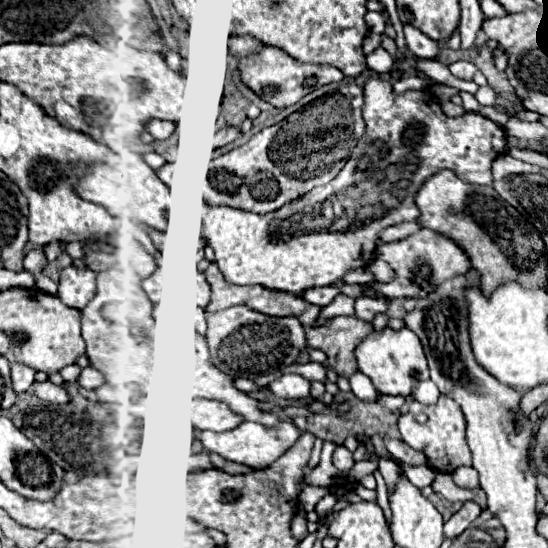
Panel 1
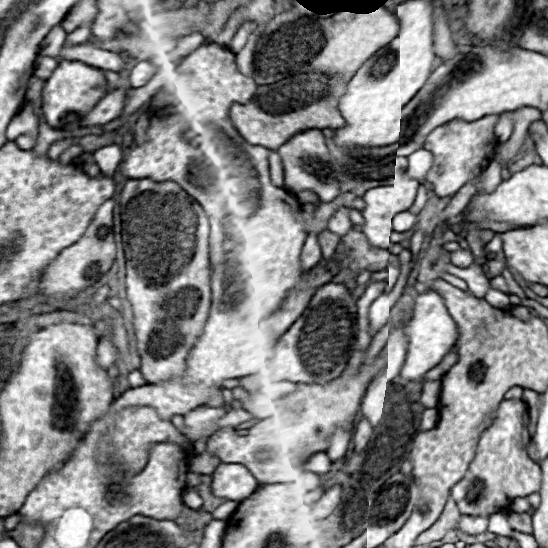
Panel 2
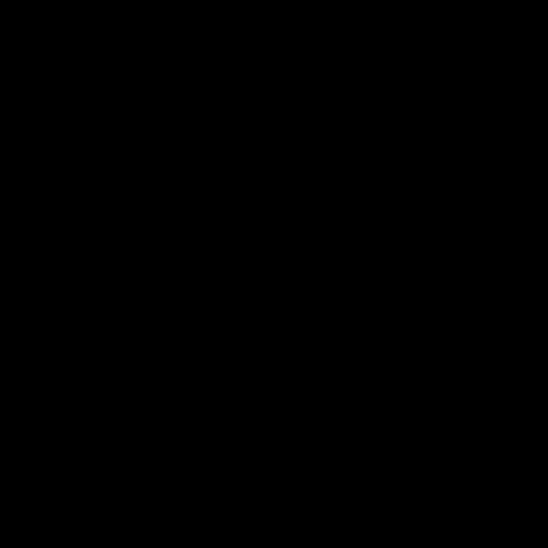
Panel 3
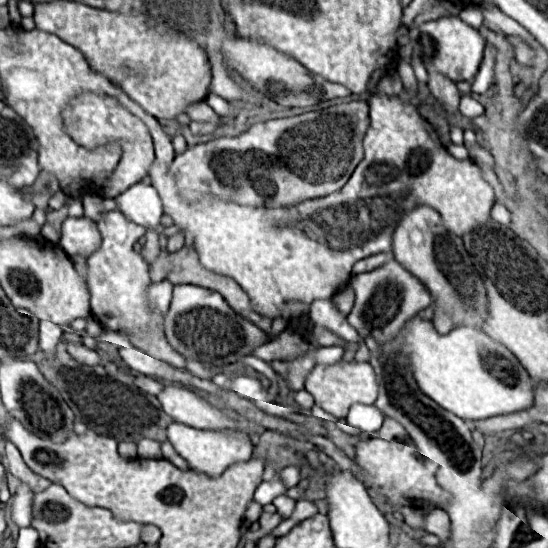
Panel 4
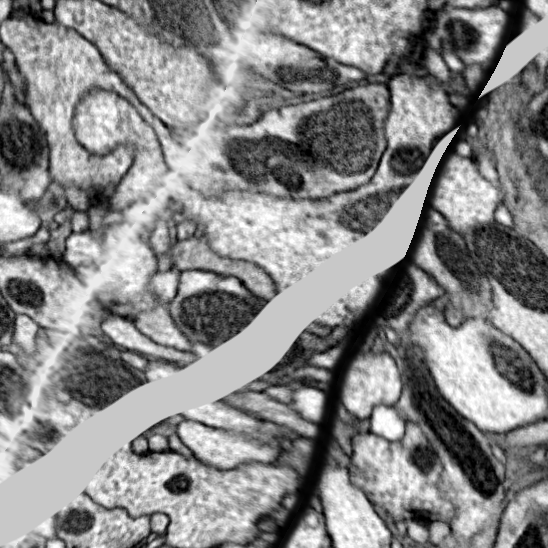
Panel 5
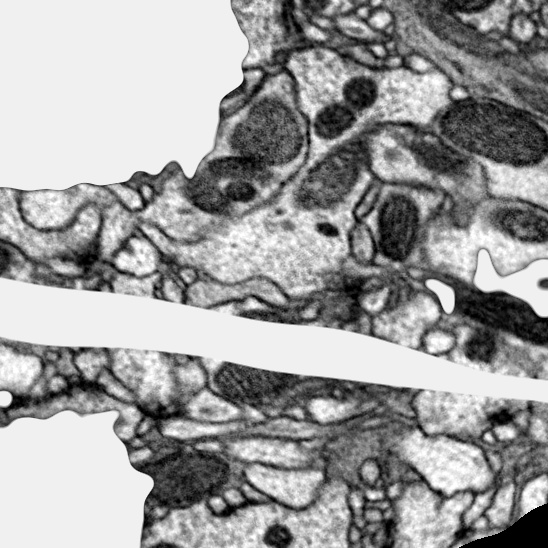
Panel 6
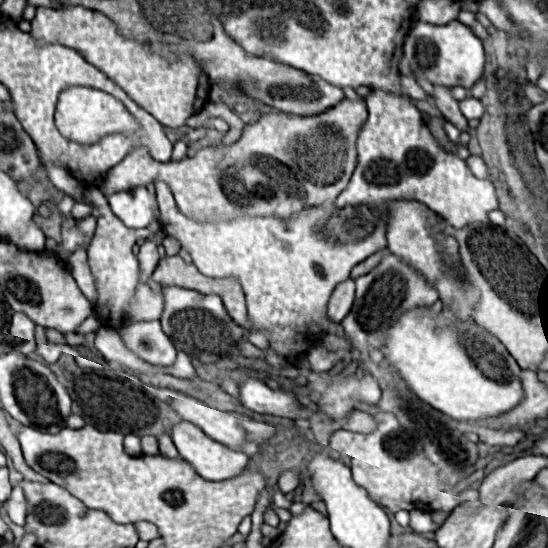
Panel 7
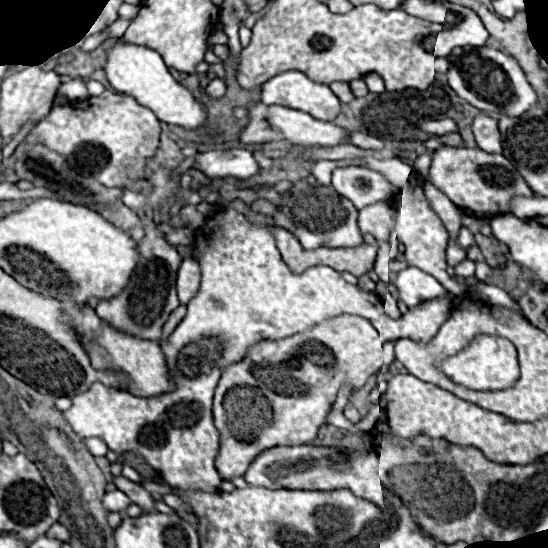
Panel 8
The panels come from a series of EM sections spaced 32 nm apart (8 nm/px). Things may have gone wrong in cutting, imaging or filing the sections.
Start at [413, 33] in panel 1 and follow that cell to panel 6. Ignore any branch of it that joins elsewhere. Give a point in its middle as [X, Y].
[349, 23]

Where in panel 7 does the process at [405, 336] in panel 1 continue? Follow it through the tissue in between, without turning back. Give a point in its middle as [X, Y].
[337, 396]

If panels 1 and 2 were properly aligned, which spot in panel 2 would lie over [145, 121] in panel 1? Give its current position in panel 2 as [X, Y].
[94, 369]

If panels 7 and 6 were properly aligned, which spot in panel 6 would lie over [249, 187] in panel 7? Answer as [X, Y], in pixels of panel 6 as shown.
[225, 195]

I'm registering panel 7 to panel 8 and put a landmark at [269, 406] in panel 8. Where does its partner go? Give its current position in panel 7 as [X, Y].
[298, 156]

